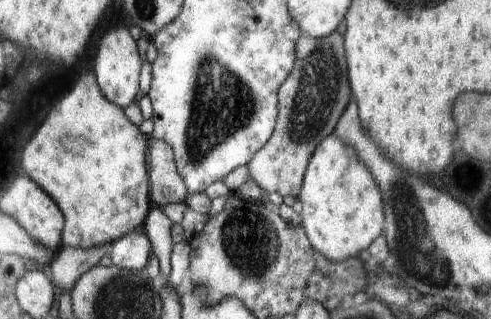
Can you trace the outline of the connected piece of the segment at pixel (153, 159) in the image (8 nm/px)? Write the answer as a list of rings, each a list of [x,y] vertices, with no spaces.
[[[164,139],[152,140],[150,145],[150,178],[153,199],[158,207],[184,203],[189,195],[185,181],[177,170],[173,147]]]

